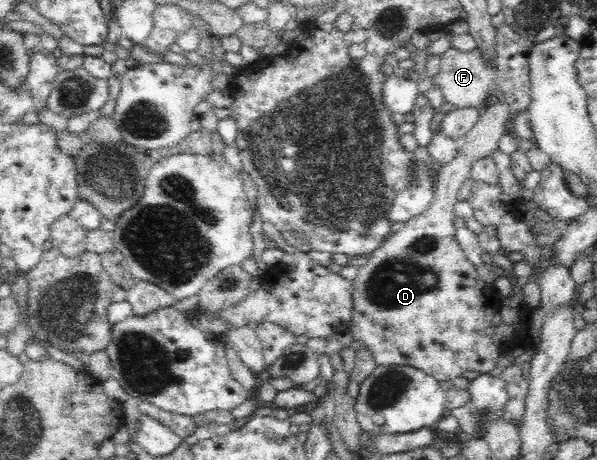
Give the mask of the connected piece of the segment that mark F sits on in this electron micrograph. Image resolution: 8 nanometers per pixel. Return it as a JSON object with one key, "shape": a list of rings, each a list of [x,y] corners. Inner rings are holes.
{"shape":[[[504,21],[495,27],[495,33],[495,53],[493,54],[495,65],[493,67],[488,65],[488,61],[484,59],[478,46],[467,52],[450,47],[438,57],[439,68],[433,74],[433,84],[440,88],[443,100],[455,106],[457,110],[476,108],[482,114],[491,106],[494,98],[506,103],[510,109],[510,118],[504,126],[504,134],[509,134],[516,130],[515,119],[519,113],[529,111],[531,96],[528,53],[536,42],[520,35]]]}

